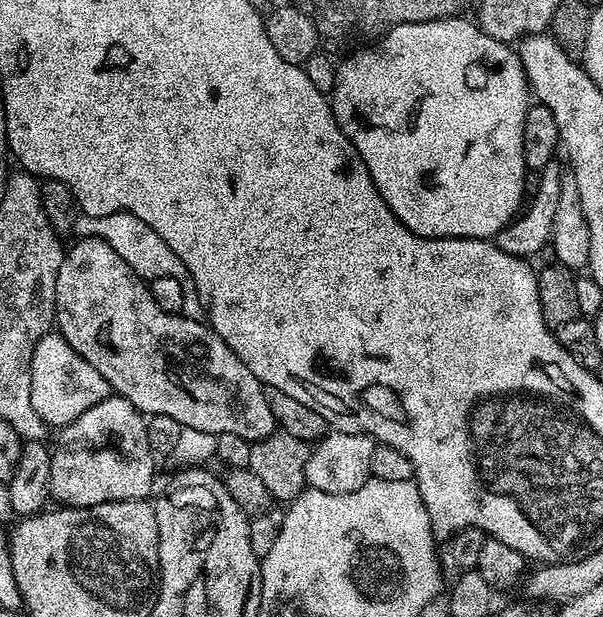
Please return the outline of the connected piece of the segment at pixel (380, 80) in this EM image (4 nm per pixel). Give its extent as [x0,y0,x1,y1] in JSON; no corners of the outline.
[328,18,532,240]

